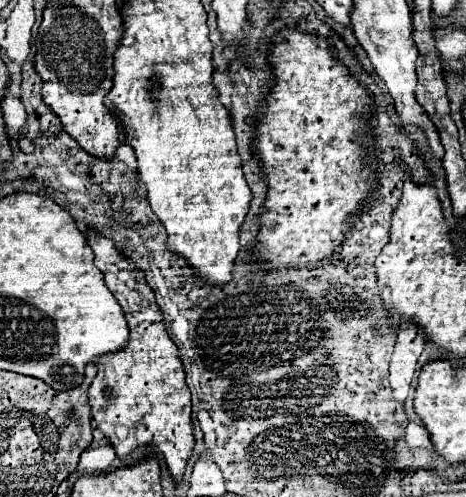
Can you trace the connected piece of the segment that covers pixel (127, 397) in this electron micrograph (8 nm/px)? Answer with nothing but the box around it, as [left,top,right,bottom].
[87,229,195,481]

